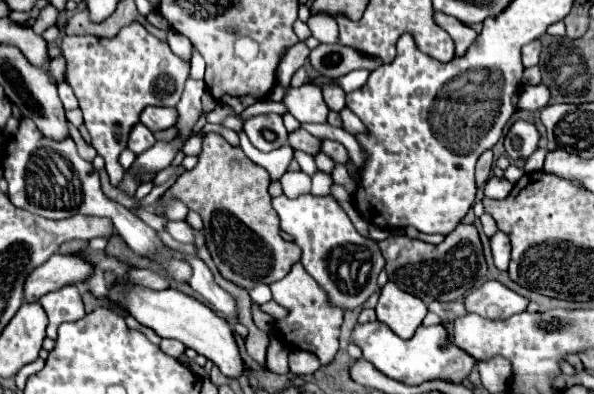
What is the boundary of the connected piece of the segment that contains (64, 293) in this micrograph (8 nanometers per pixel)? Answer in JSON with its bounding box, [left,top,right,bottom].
[40,284,84,338]

